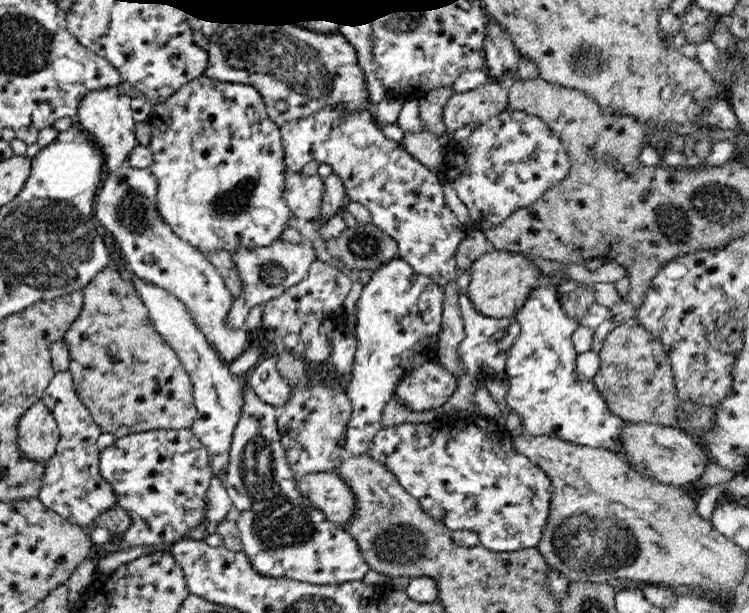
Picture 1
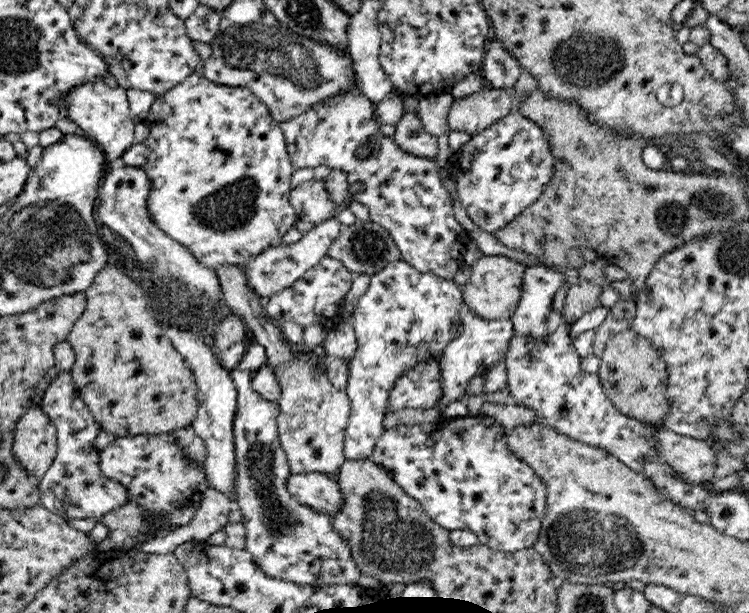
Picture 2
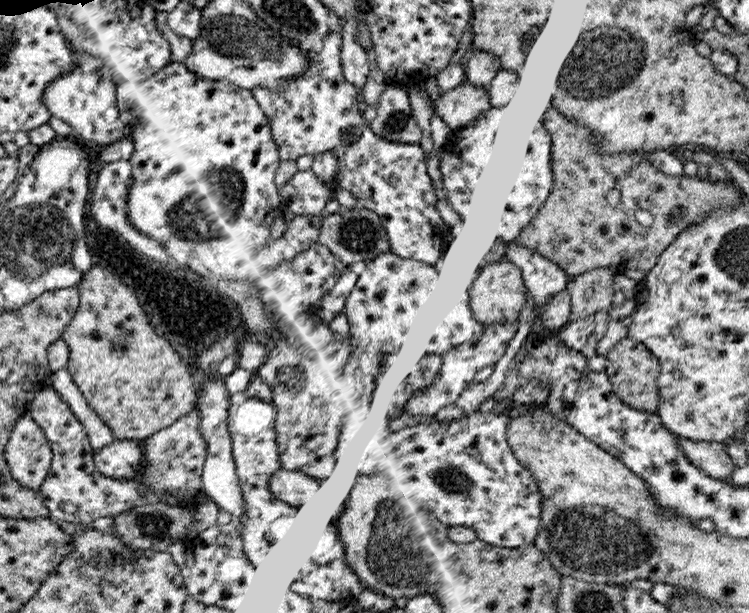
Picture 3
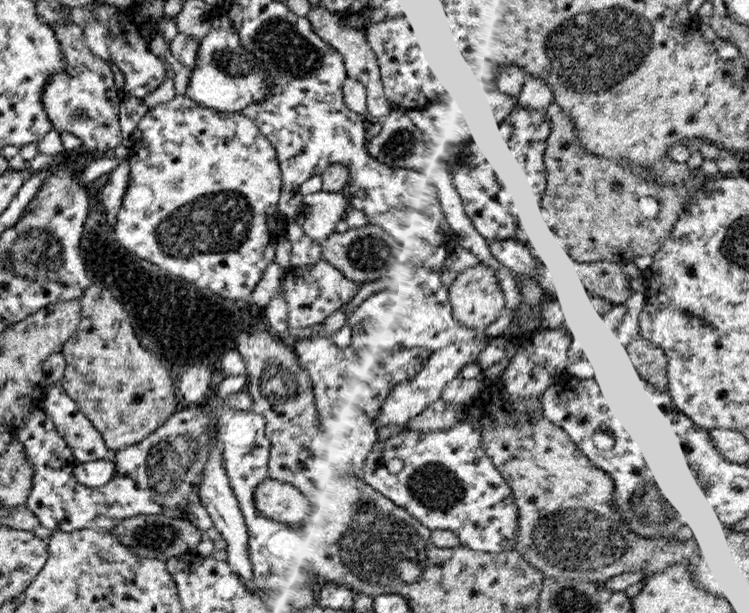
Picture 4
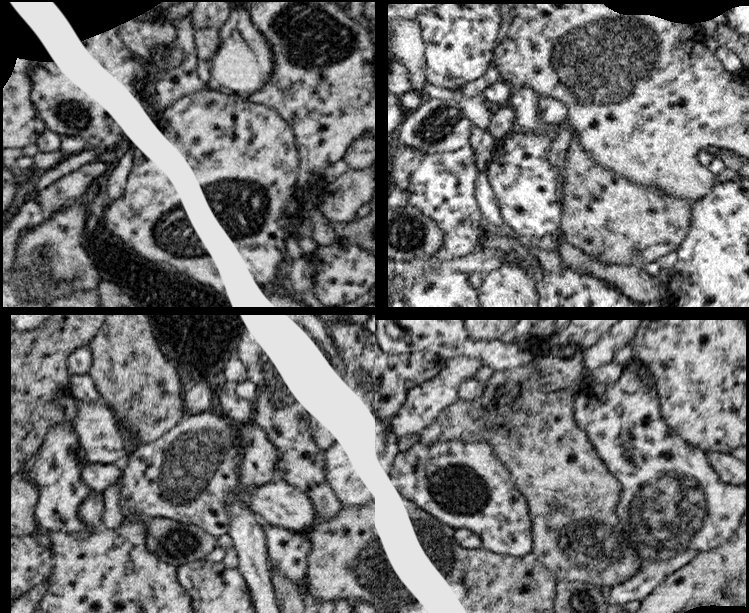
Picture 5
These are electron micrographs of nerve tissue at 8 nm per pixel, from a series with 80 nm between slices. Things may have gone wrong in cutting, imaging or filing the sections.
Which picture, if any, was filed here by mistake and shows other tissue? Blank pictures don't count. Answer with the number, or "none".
none

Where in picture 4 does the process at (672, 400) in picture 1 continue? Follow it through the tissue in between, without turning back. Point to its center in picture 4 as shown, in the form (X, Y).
(642, 355)

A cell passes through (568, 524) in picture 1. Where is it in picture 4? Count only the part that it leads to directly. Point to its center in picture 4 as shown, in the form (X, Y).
(567, 527)

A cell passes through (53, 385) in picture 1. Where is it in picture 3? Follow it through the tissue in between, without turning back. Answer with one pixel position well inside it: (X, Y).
(172, 463)

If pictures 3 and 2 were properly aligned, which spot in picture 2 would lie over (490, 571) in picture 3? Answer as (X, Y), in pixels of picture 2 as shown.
(490, 574)

